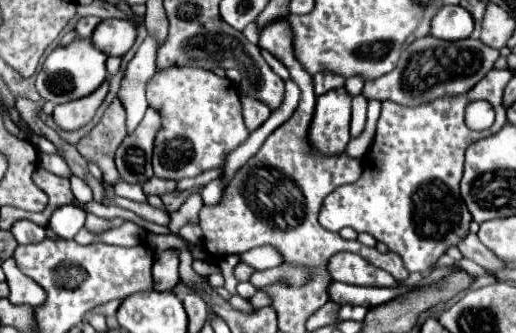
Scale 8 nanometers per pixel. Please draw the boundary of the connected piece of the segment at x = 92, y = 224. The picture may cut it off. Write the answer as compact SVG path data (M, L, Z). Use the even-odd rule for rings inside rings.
M87 214L85 228L87 228L89 232L93 232L93 234L101 234L101 232L105 232L105 230L111 228L111 226L121 226L123 222L125 222L125 220L121 220L121 218L117 218L117 220L101 220L101 218L93 216L93 214Z

